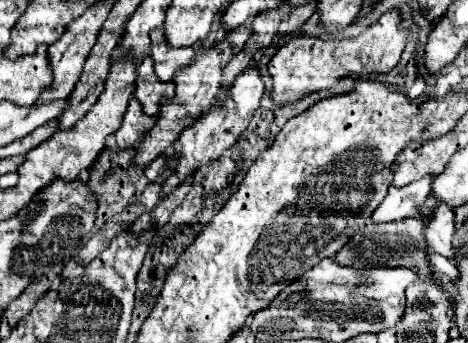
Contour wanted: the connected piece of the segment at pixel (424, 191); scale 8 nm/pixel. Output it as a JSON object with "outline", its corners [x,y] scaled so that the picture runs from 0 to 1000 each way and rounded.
{"outline":[[[906,513],[859,548],[833,542],[829,571],[816,583],[816,595],[795,624],[799,647],[838,647],[838,641],[889,630],[893,606],[910,589],[910,577],[923,554],[927,519],[932,513]]]}

